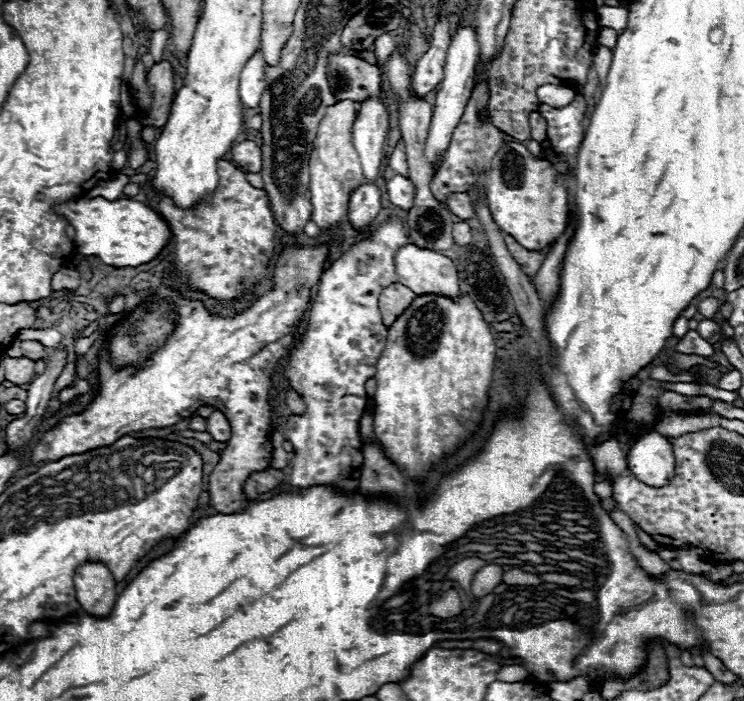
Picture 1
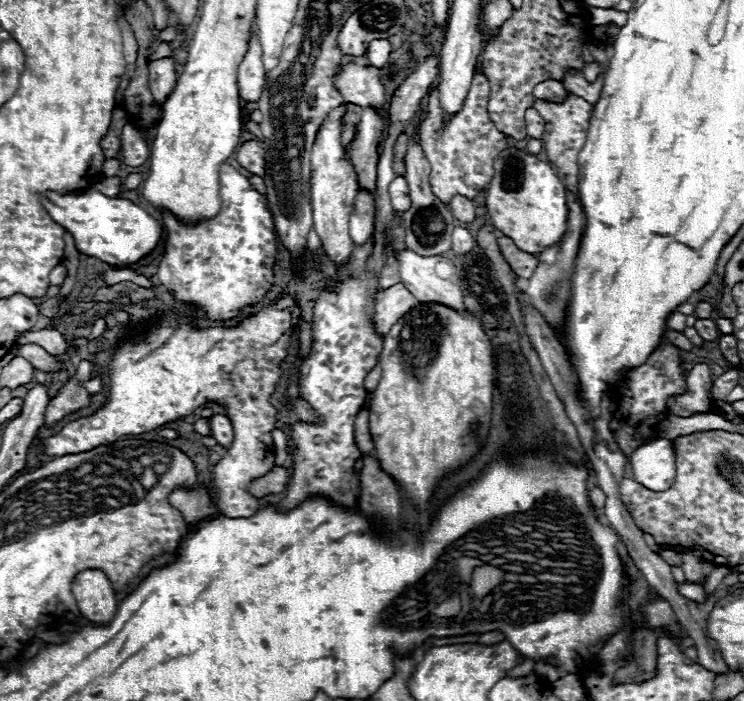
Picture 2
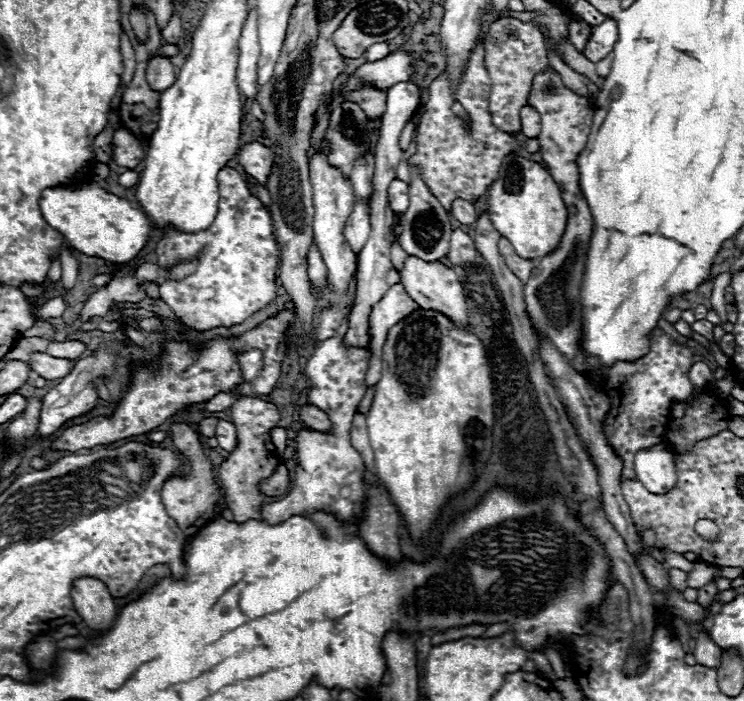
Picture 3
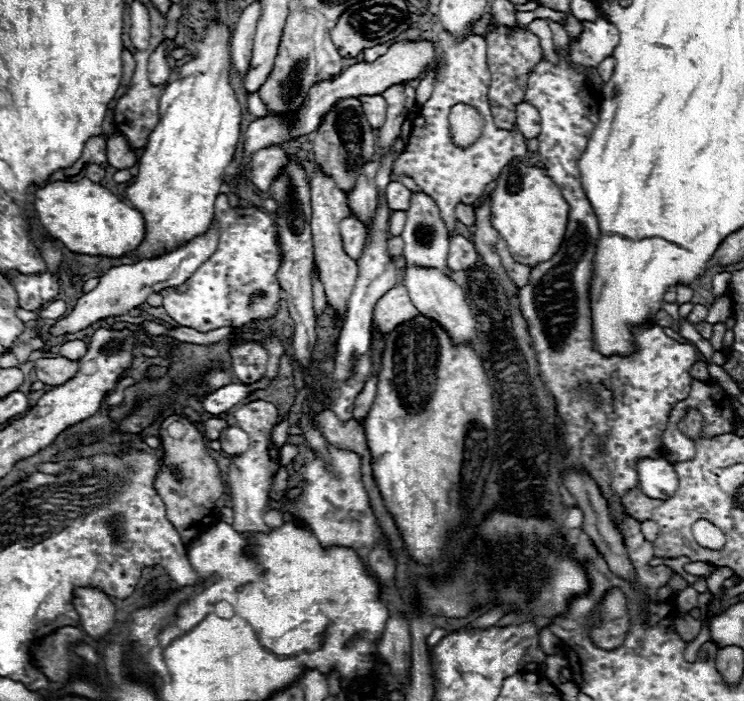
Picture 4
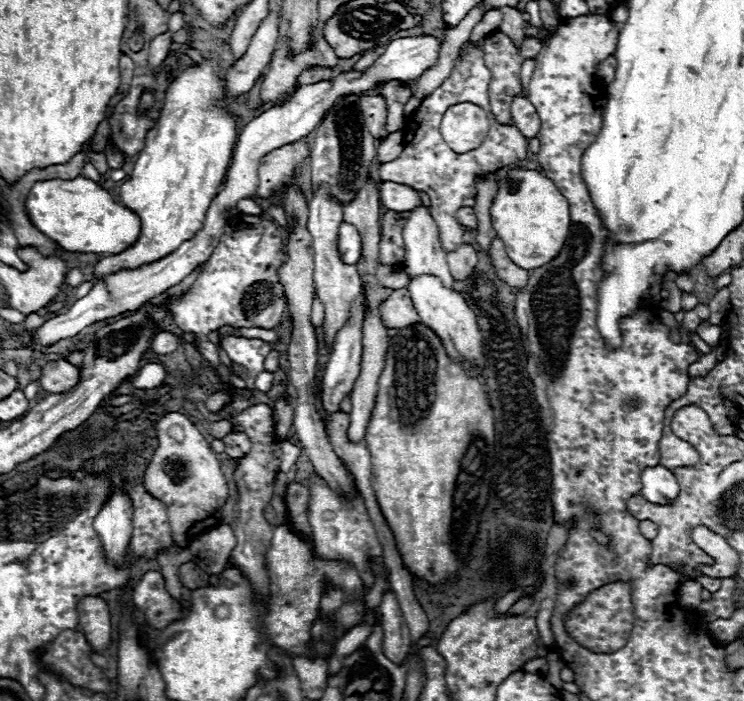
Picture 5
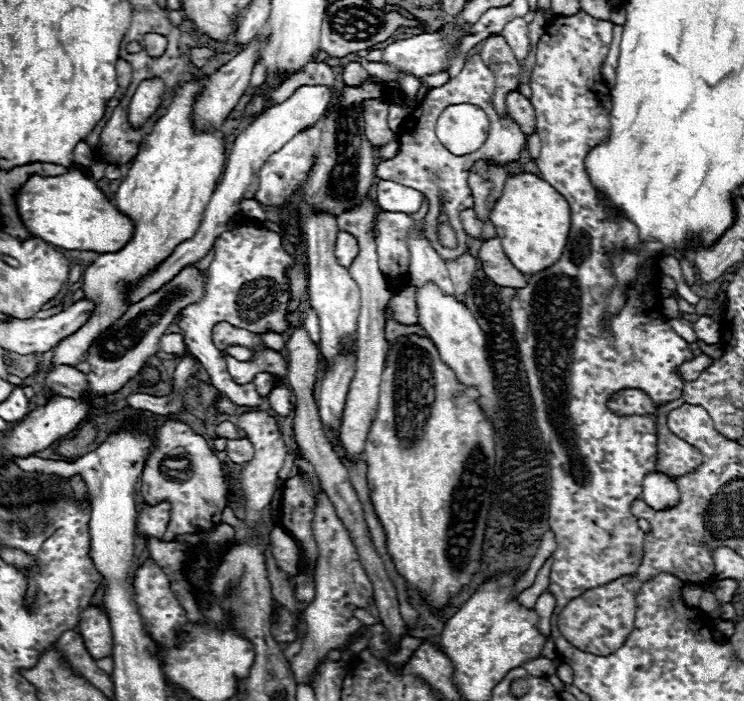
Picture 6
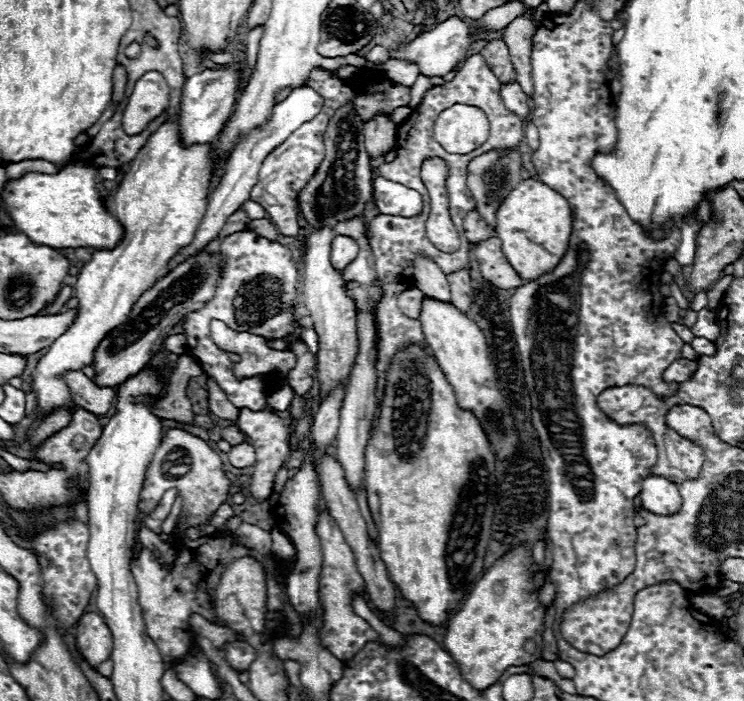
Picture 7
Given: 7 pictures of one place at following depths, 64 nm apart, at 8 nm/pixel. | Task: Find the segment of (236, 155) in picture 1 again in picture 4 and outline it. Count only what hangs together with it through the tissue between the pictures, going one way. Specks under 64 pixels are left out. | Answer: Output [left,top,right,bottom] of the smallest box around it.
[248,146,286,192]

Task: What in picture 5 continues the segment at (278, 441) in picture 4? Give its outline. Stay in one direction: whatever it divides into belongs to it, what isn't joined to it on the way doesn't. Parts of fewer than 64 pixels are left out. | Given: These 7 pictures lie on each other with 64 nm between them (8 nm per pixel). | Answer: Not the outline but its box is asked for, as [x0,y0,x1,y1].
[274,400,294,442]

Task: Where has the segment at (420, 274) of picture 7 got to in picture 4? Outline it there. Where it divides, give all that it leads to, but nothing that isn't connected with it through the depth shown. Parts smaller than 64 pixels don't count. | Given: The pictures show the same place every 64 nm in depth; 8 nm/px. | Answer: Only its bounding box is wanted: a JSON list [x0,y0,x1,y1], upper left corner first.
[402,192,450,274]

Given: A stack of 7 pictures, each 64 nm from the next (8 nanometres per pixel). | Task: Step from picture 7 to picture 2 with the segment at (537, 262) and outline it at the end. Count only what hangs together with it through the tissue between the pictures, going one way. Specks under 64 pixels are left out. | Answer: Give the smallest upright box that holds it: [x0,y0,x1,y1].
[486,146,568,254]

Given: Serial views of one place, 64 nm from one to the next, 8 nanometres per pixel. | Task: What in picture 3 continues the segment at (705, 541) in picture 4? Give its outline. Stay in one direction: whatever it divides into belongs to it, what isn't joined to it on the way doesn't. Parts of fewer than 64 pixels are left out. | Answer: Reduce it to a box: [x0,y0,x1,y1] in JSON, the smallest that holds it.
[696,520,718,540]

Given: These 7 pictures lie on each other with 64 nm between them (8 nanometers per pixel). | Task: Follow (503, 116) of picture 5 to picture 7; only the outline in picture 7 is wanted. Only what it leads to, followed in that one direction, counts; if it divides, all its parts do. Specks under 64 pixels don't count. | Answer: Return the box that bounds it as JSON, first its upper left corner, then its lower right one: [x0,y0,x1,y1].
[480,40,516,84]

